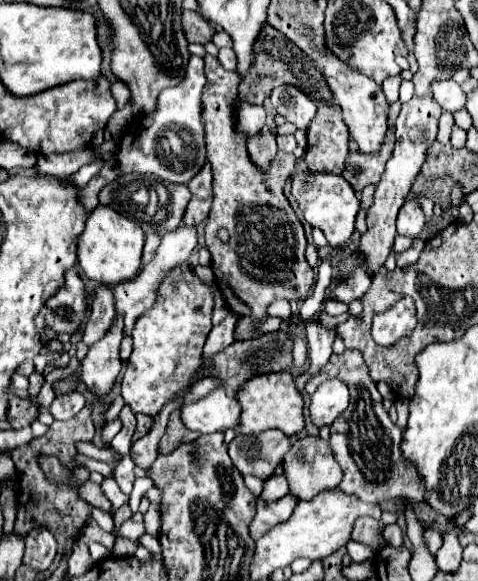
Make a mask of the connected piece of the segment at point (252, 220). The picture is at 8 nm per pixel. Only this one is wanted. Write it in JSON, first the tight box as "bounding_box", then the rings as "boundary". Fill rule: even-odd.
{"bounding_box":[202,59,314,321],"boundary":[[[204,59],[206,87],[202,95],[208,161],[214,173],[214,203],[206,225],[206,247],[212,255],[212,271],[218,287],[236,315],[250,315],[258,321],[266,319],[266,307],[276,299],[304,301],[314,285],[314,271],[304,259],[306,237],[302,223],[294,215],[288,199],[284,197],[284,181],[296,157],[280,153],[280,167],[260,171],[252,165],[246,141],[236,133],[232,121],[234,97],[238,95],[238,73],[222,69],[218,59]],[[224,227],[230,231],[230,241],[222,243],[216,231]]]}

